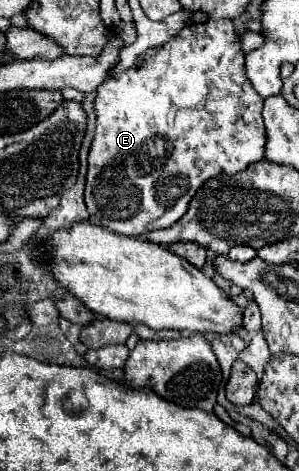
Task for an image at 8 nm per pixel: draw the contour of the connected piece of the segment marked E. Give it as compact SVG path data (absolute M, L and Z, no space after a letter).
M208 19L204 23L190 23L184 29L180 29L168 43L156 49L148 49L144 55L138 57L136 65L120 71L116 75L110 75L104 85L98 89L96 97L96 137L90 147L88 155L88 175L86 175L86 207L102 227L128 235L128 237L138 237L144 235L152 229L166 229L168 225L174 225L188 209L188 203L192 201L194 193L204 185L204 181L226 173L226 175L236 175L248 165L262 161L264 159L264 147L266 147L266 129L262 121L262 103L264 99L258 95L258 91L250 85L246 77L246 67L244 67L244 51L240 47L240 35L236 33L234 25L230 19Z

